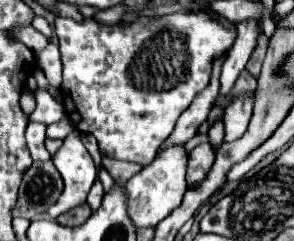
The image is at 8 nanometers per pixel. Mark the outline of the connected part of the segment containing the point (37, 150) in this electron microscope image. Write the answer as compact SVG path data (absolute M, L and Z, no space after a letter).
M28 123L25 138L32 160L46 162L50 158L50 152L44 148L47 125L43 123Z

